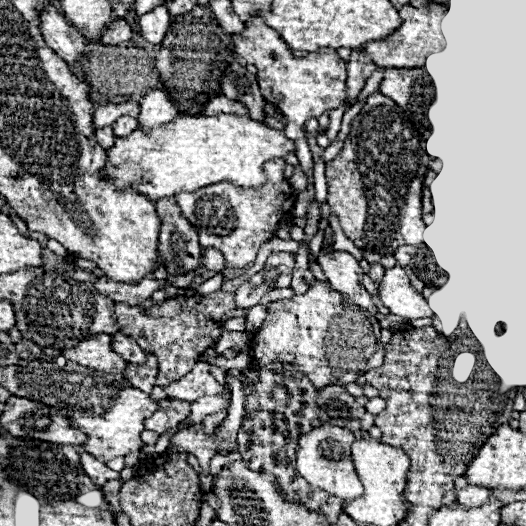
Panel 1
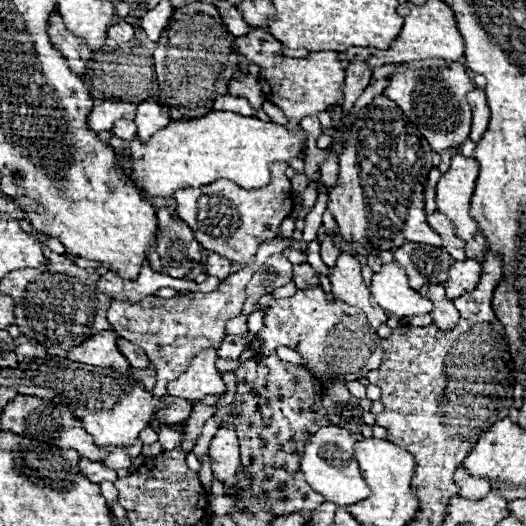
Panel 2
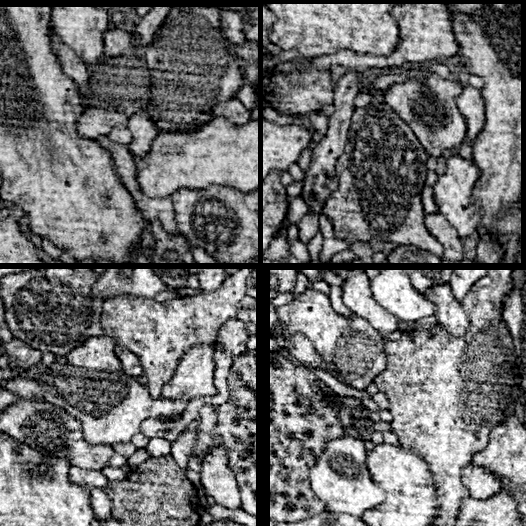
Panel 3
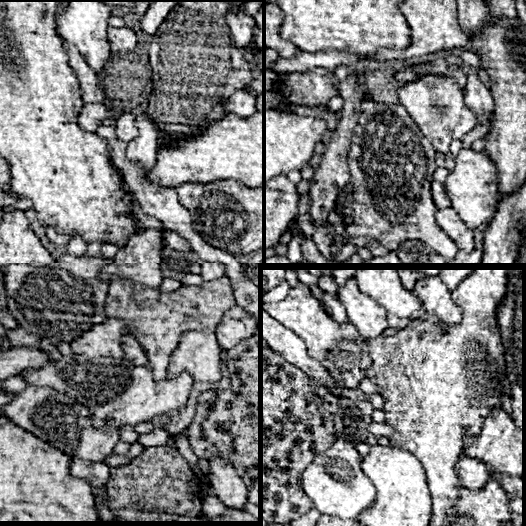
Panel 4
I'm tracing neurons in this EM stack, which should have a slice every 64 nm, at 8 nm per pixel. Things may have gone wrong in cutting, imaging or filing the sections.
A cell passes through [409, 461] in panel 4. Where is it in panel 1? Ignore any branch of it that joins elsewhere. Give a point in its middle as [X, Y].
[383, 469]

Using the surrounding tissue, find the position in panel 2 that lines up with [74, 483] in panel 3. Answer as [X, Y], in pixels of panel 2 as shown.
[81, 478]

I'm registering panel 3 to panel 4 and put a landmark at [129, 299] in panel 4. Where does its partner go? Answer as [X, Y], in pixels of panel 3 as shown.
[127, 310]

